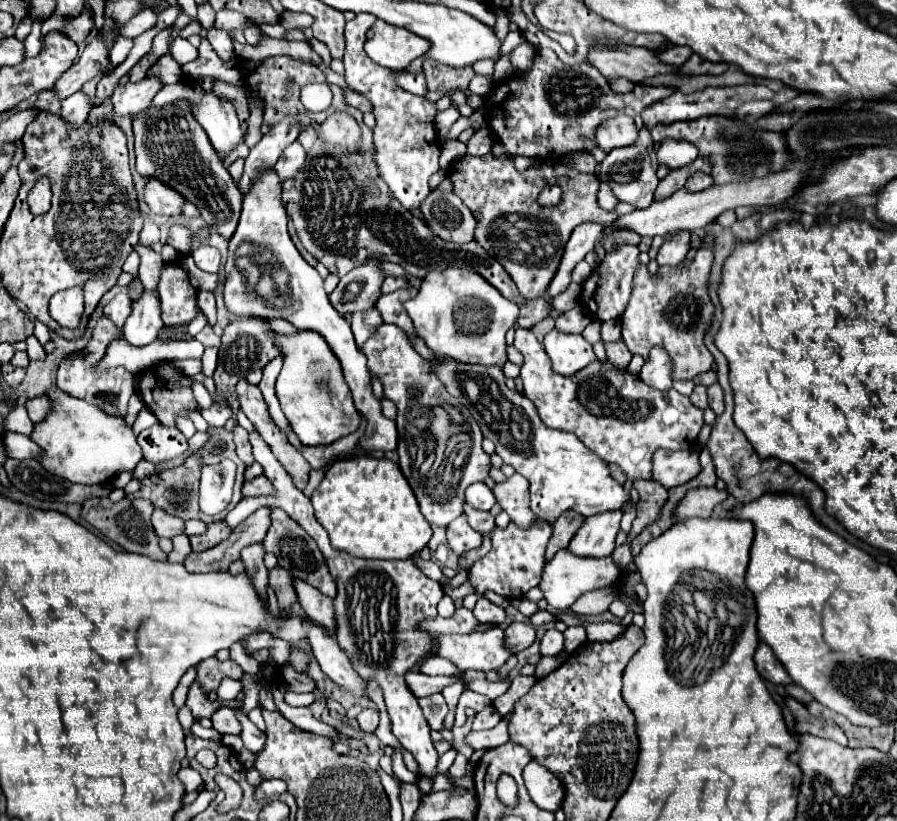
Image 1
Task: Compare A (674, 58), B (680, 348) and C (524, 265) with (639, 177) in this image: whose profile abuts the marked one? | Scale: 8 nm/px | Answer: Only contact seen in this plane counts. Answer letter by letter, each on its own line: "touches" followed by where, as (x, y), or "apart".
A: apart
B: apart
C: touches (629, 203)

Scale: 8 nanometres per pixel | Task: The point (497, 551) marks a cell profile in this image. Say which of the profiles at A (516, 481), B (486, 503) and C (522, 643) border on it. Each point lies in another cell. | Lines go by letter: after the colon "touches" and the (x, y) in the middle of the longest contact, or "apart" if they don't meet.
A: touches (523, 528)
B: apart
C: apart

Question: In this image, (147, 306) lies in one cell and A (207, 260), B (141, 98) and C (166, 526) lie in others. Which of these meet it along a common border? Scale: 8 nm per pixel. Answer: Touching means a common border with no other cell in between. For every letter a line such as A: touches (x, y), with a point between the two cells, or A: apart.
A: apart
B: apart
C: apart

